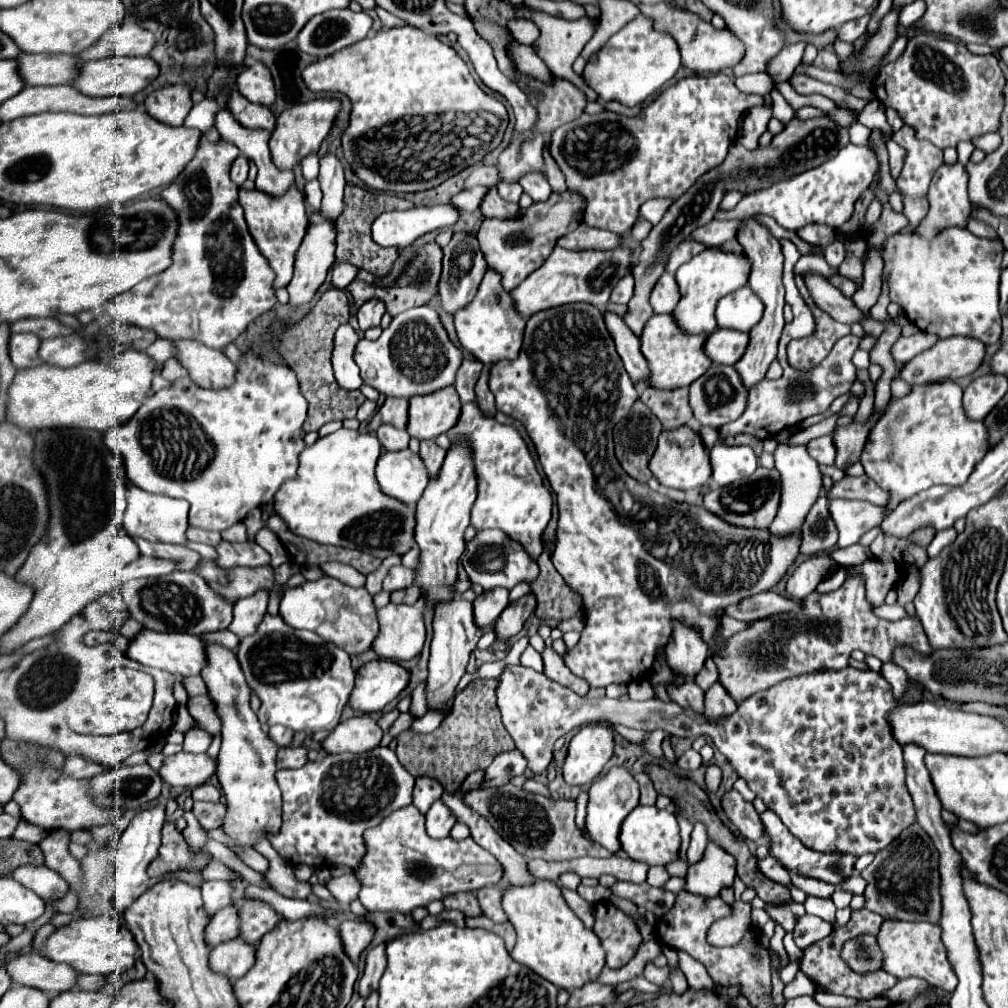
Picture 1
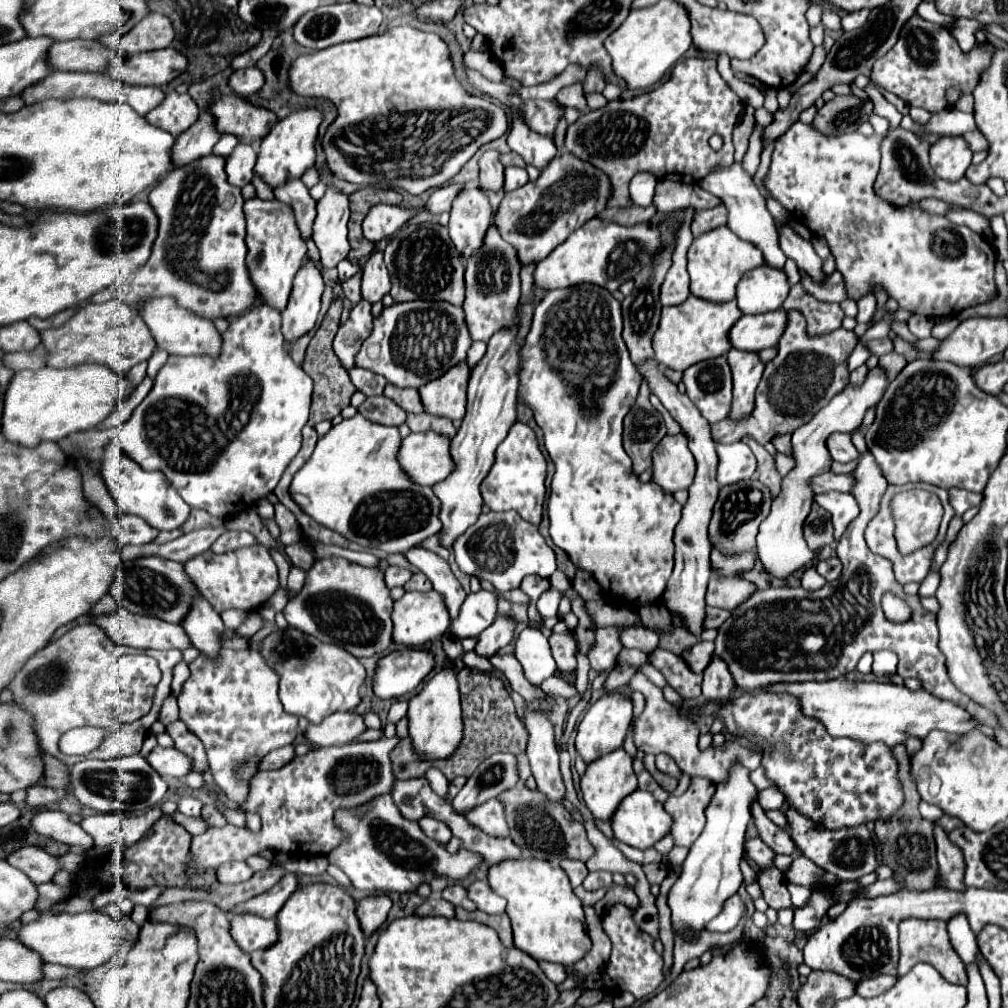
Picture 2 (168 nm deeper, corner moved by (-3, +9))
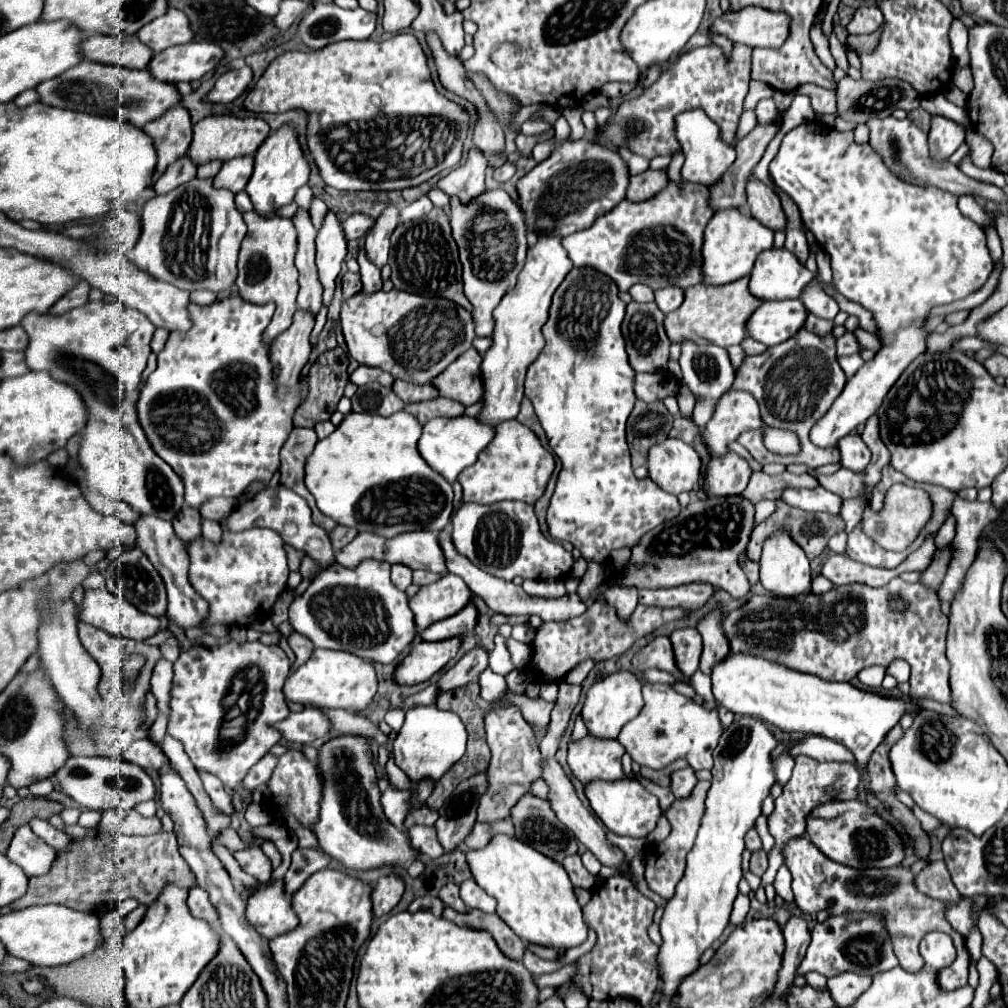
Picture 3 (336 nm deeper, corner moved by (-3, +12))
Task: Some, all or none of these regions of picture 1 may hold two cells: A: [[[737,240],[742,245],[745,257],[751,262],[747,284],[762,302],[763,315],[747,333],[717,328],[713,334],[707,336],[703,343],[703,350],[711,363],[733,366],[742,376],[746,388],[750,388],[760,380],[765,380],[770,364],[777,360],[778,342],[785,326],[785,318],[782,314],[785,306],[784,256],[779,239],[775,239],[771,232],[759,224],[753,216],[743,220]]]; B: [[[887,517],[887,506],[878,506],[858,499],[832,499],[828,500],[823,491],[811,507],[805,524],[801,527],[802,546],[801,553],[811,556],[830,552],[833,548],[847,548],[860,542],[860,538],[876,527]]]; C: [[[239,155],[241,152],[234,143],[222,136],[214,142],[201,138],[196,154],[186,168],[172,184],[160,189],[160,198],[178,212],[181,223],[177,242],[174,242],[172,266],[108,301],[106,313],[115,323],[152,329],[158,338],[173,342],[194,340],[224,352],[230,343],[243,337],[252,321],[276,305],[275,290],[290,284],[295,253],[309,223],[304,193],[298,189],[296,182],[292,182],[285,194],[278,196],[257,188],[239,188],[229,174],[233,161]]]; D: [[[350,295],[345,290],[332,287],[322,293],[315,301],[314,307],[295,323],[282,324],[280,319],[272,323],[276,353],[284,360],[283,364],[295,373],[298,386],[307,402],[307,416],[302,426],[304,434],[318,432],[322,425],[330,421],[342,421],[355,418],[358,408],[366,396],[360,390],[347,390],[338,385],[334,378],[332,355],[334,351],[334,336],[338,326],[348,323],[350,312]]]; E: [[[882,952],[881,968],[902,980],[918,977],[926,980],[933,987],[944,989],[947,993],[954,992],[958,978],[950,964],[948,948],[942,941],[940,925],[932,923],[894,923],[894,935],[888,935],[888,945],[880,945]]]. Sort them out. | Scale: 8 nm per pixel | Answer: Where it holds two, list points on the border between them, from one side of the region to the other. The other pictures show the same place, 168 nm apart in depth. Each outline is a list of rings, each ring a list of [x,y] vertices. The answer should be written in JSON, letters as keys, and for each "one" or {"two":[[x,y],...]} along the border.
{"A":{"two":[[748,332],[745,350],[732,365]]},"B":{"two":[[829,500],[829,514],[838,531],[837,546]]},"C":{"two":[[239,188],[237,202],[255,245],[273,271],[276,288]]},"D":"one","E":"one"}

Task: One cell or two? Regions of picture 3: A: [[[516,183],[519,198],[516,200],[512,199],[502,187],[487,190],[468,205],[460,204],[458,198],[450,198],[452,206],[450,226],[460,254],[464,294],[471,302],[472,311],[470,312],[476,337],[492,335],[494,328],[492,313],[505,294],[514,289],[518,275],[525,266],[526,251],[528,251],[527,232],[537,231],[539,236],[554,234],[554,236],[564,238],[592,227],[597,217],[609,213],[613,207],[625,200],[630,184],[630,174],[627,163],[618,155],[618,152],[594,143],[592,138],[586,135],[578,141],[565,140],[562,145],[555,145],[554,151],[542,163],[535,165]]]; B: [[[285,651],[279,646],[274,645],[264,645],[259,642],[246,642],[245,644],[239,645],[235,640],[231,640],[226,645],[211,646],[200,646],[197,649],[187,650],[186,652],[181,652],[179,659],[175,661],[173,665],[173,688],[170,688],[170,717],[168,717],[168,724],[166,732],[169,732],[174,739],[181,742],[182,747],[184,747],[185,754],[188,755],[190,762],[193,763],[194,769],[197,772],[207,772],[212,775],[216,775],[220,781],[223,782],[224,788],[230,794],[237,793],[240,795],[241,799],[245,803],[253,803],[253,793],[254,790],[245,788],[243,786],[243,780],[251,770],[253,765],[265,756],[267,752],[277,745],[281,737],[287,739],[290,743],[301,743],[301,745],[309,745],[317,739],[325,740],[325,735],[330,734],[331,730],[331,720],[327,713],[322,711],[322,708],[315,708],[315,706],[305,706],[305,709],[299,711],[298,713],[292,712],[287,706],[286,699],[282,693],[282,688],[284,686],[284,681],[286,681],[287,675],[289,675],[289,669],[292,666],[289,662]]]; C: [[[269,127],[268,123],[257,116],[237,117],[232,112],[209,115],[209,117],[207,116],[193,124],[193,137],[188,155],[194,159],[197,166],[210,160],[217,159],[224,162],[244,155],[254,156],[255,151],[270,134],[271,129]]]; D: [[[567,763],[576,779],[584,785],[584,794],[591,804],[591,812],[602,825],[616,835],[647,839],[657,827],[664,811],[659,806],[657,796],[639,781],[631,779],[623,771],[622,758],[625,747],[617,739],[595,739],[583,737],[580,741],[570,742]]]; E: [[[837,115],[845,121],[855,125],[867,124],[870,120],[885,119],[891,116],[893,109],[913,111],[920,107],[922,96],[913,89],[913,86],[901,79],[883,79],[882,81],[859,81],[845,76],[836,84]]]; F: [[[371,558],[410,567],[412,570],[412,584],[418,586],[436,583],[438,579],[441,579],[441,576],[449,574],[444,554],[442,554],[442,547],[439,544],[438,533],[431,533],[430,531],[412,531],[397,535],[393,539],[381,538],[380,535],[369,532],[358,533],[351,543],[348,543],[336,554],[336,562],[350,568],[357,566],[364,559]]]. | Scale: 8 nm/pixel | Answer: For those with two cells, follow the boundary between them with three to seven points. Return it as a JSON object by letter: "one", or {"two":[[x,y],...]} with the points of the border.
{"A":{"two":[[516,200],[523,212],[524,225],[528,230]]},"B":{"two":[[291,711],[286,718],[281,719],[275,724],[276,729],[282,736]]},"C":"one","D":{"two":[[628,776],[611,781],[598,779],[589,782],[585,786]]},"E":"one","F":{"two":[[412,570],[431,570],[441,575]]}}

